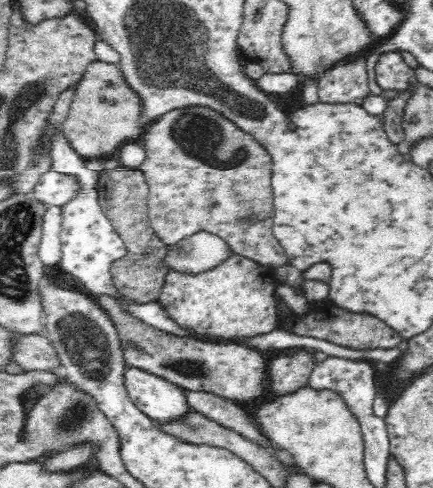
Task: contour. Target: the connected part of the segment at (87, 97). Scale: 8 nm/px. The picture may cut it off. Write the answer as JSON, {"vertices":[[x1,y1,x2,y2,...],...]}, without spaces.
{"vertices":[[94,62,88,66,84,78,78,82,72,108,62,128,72,150,90,160,106,160,106,154,118,150,120,146,140,142,140,136,146,130,140,122,140,100,124,82,120,66,108,62]]}

